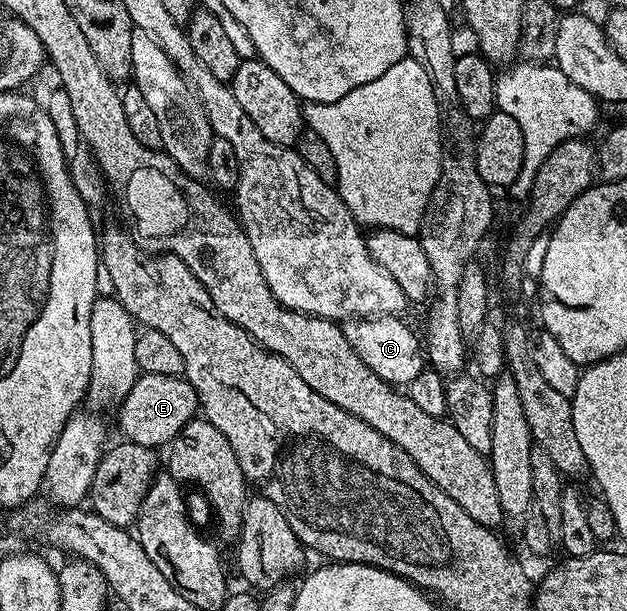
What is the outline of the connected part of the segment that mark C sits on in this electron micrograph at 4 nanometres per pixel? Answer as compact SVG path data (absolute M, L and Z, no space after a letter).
M379 317L376 319L352 319L342 326L349 347L357 351L361 363L369 367L382 381L396 387L410 386L413 379L425 368L425 349L421 337L405 325L399 317Z

